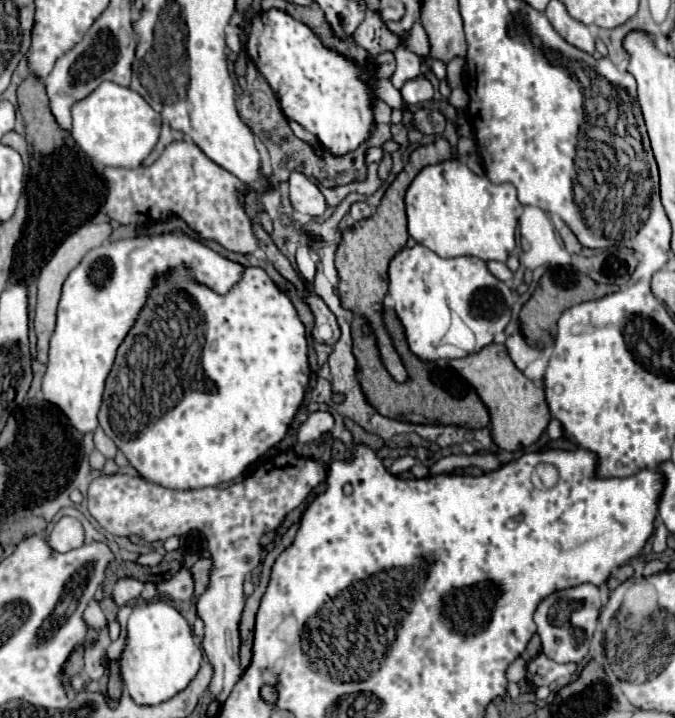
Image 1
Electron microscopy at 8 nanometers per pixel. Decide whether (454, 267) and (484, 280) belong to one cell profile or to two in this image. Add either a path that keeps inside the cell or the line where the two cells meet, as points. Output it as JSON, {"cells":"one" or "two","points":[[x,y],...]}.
{"cells":"one","points":[[473,269]]}

